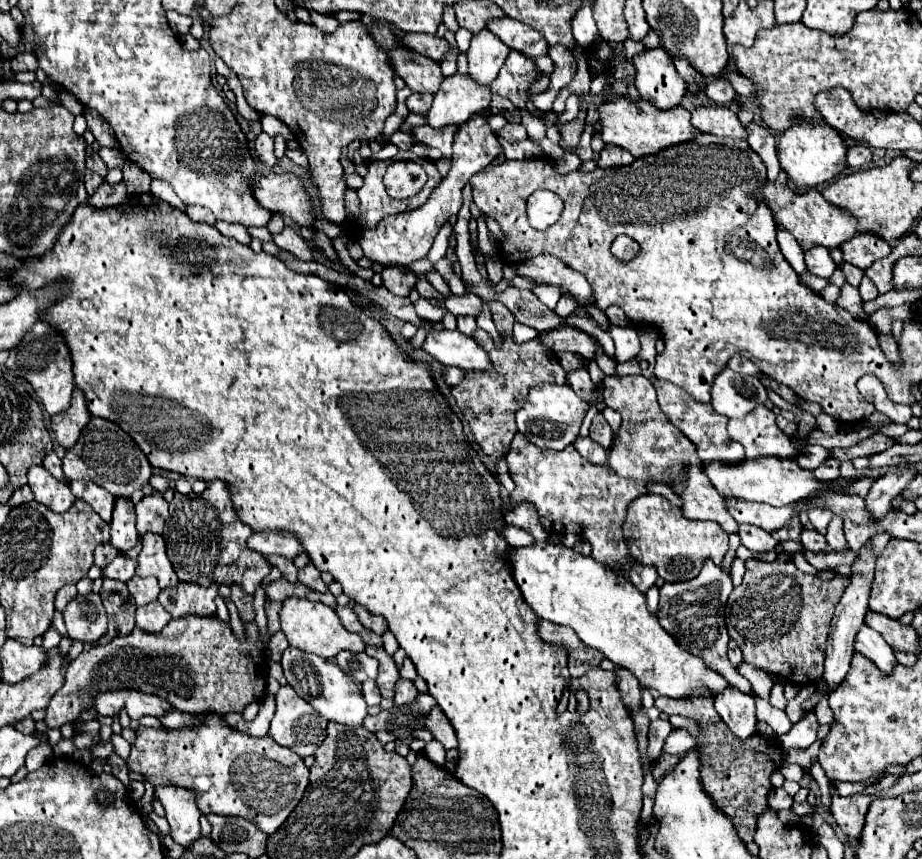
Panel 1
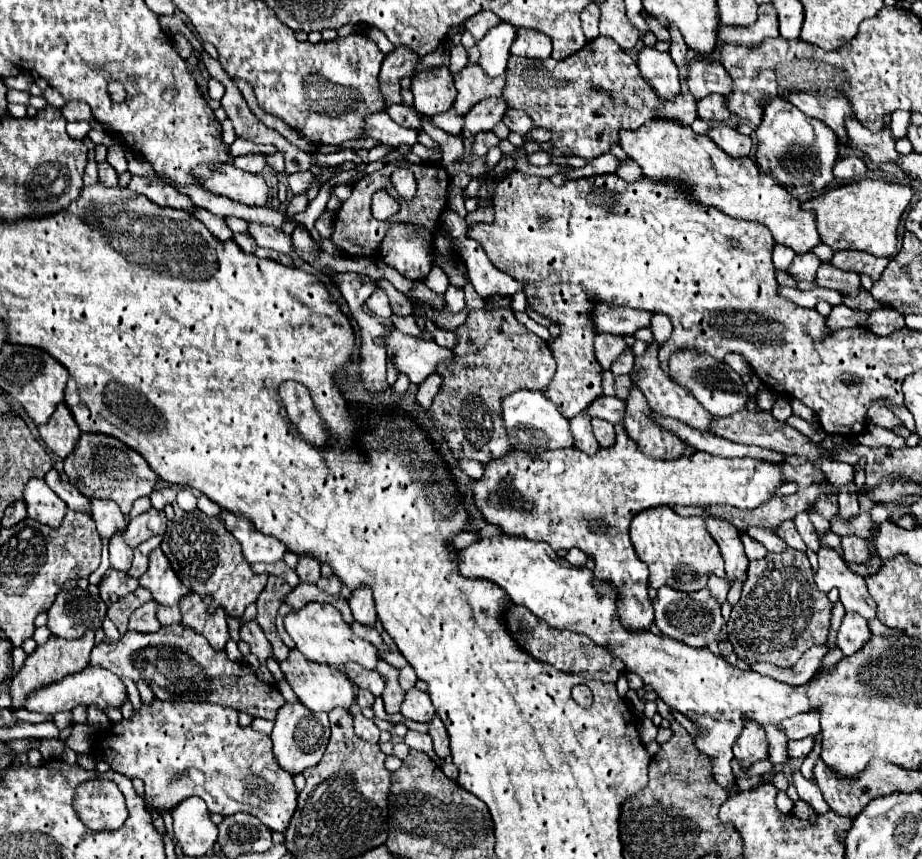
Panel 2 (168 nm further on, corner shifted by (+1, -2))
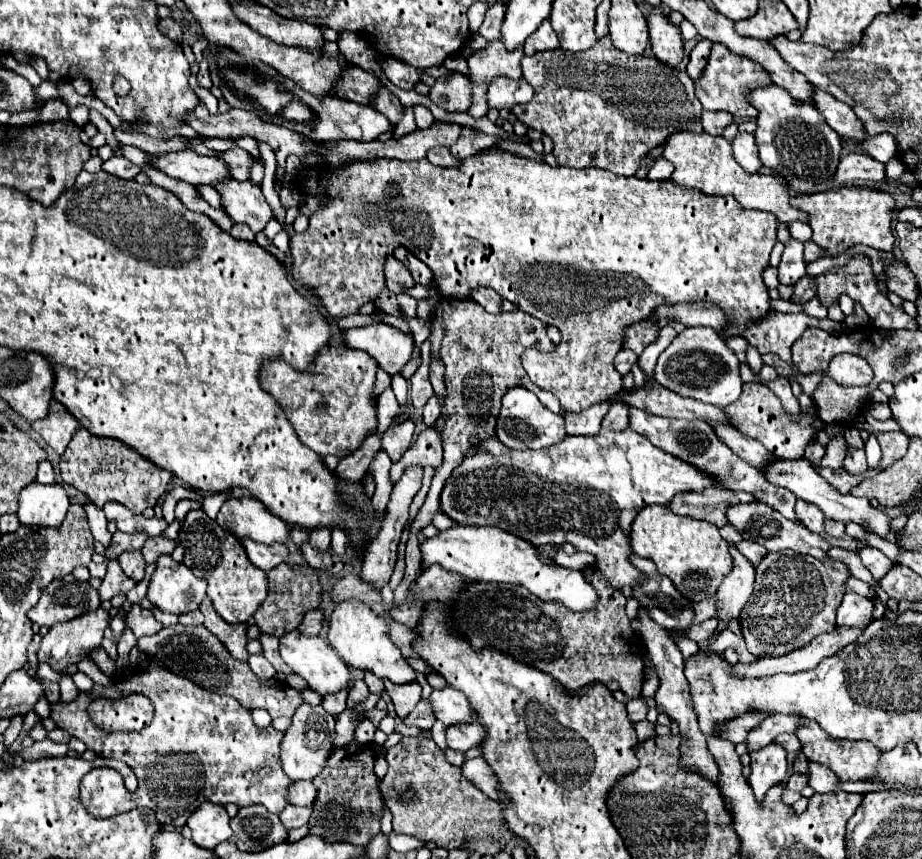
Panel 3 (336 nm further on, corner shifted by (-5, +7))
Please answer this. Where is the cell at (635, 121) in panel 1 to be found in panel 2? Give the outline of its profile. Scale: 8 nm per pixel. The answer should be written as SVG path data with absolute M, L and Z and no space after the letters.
M648 119L638 131L620 129L618 143L632 157L646 177L672 179L686 185L694 199L702 205L712 205L730 217L764 223L776 243L792 247L796 253L806 253L822 243L816 231L814 211L804 211L800 201L794 199L786 187L778 185L774 175L762 173L750 157L730 157L710 137L698 135L692 127L676 119Z

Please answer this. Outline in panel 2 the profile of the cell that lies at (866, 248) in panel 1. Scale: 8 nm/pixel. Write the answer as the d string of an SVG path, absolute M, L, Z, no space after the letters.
M836 251L832 257L832 265L836 265L842 271L854 271L858 275L868 275L872 279L878 279L878 275L886 269L890 259L876 257L866 251Z

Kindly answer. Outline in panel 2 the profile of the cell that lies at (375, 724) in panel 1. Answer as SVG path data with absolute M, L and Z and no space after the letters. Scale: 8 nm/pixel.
M362 713L354 715L354 731L358 737L362 737L368 743L378 743L378 735L380 729L376 727L376 723L372 719L366 719Z

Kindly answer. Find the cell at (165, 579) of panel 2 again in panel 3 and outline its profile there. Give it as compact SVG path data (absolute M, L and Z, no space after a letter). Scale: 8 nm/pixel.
M160 556L158 558L158 568L156 568L156 572L150 580L150 588L148 588L148 600L158 610L180 616L184 612L198 610L204 596L206 596L206 582L202 578L196 578L184 564L174 562L172 556Z

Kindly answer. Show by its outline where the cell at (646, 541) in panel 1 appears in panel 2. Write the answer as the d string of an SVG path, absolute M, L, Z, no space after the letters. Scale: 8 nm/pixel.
M666 505L650 507L632 519L630 539L638 557L650 569L650 587L654 589L668 585L672 589L692 593L704 589L710 575L726 575L720 547L714 543L700 517L678 517L676 511Z

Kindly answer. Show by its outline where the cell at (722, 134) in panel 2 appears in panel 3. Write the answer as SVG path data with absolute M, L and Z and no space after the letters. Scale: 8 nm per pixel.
M740 132L736 136L736 140L732 142L732 150L734 150L736 162L748 174L754 174L754 172L758 172L762 168L762 160L758 158L758 148L756 148L756 142L754 142L754 136L752 134Z

